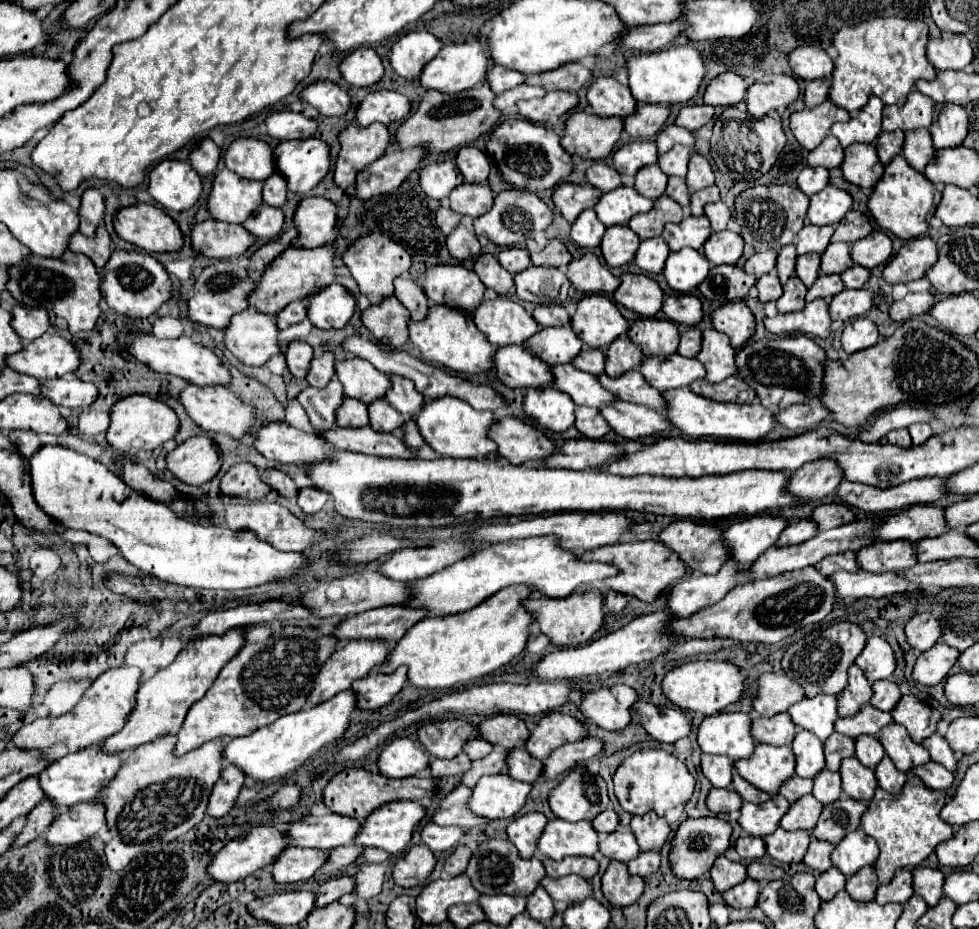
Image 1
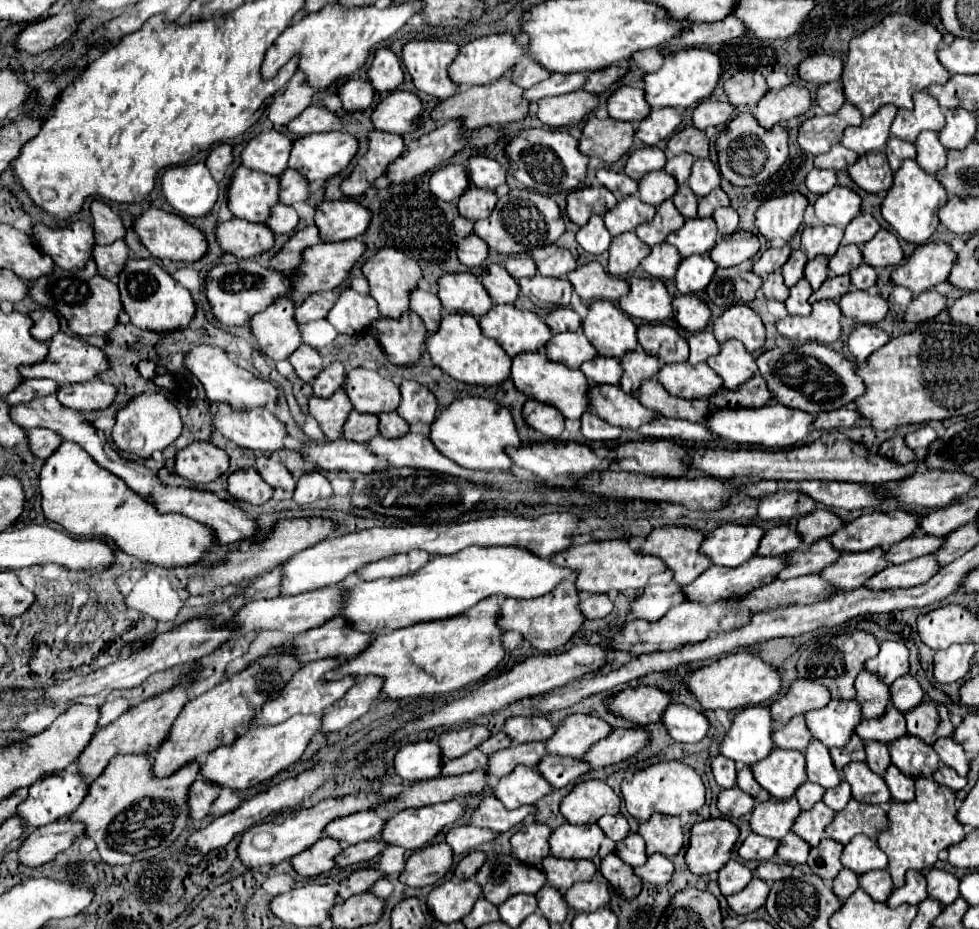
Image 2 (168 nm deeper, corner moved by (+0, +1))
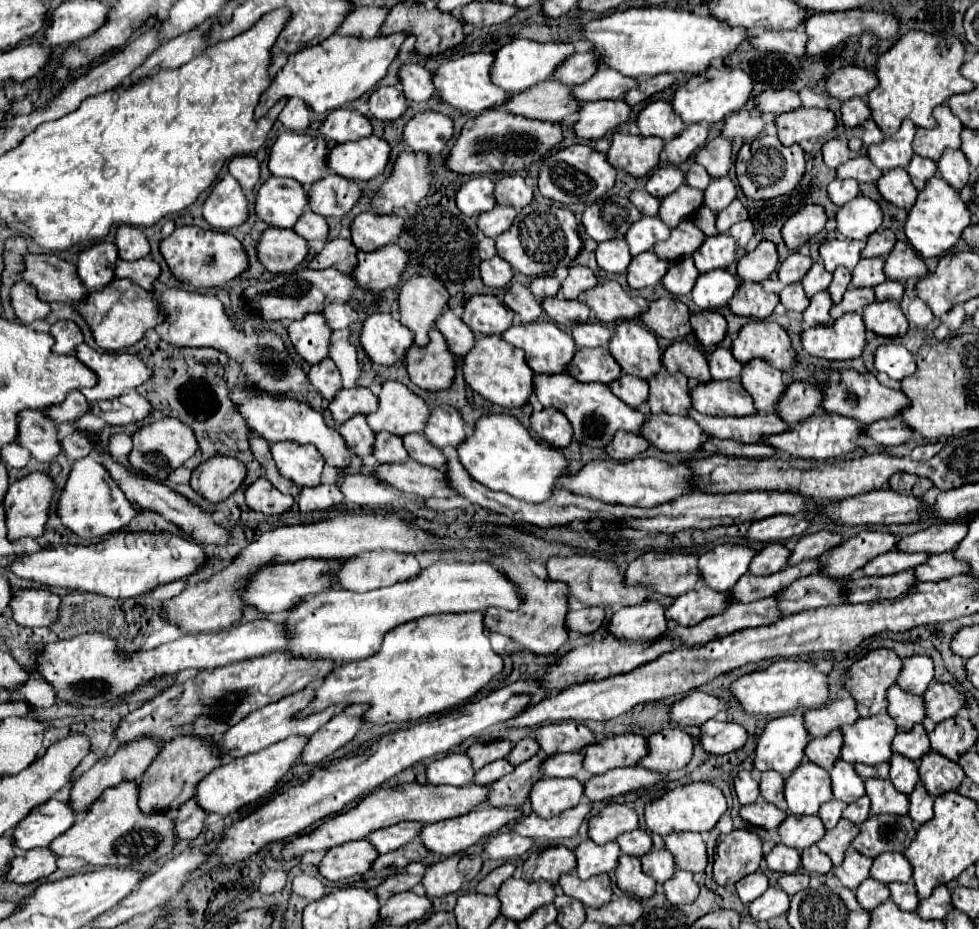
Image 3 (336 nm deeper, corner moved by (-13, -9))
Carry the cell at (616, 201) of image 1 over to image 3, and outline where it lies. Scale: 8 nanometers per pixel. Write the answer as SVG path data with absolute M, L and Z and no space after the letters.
M641 216L625 234L625 240L629 244L631 254L641 254L645 250L651 250L655 242L669 238L671 230L661 222L659 216Z

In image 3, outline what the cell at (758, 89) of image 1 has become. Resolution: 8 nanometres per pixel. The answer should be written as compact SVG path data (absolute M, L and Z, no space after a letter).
M797 108L775 118L777 136L783 146L809 138L823 138L835 128L835 114L823 108Z

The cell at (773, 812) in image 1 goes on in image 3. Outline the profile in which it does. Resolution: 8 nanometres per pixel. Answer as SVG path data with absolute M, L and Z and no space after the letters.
M787 814L787 818L777 828L781 844L791 846L795 850L805 850L823 838L825 826L819 816L795 816Z

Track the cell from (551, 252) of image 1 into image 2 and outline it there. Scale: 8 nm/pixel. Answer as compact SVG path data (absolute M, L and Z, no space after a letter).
M558 248L552 256L548 256L544 262L538 262L538 272L542 276L550 278L564 278L564 274L576 270L576 260L566 248Z

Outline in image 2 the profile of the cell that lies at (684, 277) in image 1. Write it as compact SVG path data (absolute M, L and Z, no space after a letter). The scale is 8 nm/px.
M708 254L688 256L678 266L676 286L682 294L702 292L710 284L716 270L718 270L718 264Z

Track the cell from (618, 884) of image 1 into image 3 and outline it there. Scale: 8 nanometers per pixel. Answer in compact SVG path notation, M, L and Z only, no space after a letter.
M627 854L619 856L619 864L615 868L615 878L617 878L617 886L633 898L643 900L643 898L651 898L655 894L655 880L649 878L647 874L643 874L641 860L635 856L627 856Z

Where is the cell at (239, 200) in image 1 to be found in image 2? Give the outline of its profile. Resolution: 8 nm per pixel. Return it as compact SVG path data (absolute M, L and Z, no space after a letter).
M240 166L230 184L228 208L236 218L248 222L266 222L270 208L278 202L278 190L280 184L276 176Z

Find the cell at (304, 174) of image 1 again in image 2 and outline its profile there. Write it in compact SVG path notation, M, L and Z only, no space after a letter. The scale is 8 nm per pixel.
M348 132L308 134L294 142L288 166L302 172L308 182L328 180L346 170L356 152L358 140Z

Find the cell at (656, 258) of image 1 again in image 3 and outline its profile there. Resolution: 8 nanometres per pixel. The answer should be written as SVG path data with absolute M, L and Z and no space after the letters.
M691 256L673 260L673 262L669 262L669 270L663 278L663 286L675 296L683 296L683 294L691 292L697 276L699 276L699 270L695 268Z

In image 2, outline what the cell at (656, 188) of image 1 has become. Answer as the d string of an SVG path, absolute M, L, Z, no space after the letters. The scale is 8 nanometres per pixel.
M656 170L656 172L648 172L648 176L644 176L638 186L640 186L638 196L642 202L660 206L664 200L676 194L678 182L672 176L668 176L664 170Z

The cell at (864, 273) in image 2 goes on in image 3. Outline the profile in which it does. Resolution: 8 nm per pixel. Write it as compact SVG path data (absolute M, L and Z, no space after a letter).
M885 280L881 284L877 284L875 288L875 298L877 300L901 300L903 296L903 282L897 282L897 280Z

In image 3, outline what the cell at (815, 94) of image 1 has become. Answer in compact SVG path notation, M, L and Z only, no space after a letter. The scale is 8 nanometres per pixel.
M849 98L841 104L841 120L845 126L853 128L859 126L861 122L865 122L869 118L869 106L863 98Z

